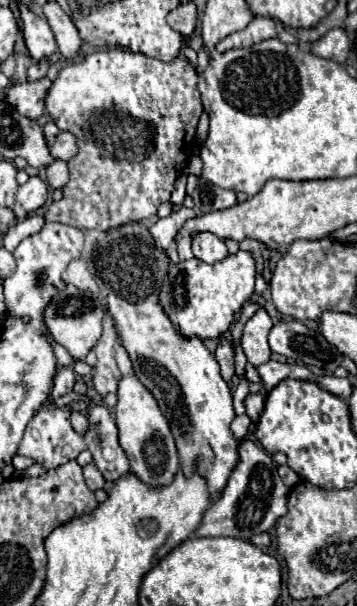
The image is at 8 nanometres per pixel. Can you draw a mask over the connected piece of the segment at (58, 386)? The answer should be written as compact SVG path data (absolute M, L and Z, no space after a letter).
M62 367L62 369L56 373L56 377L54 377L52 397L56 399L56 397L62 397L62 395L70 393L72 387L74 387L74 383L76 383L76 373L74 373L74 369L72 369L72 367Z

